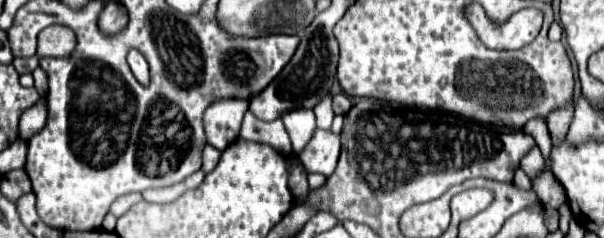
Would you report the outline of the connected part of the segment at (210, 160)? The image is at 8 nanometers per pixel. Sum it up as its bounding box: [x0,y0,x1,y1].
[203,146,219,174]

